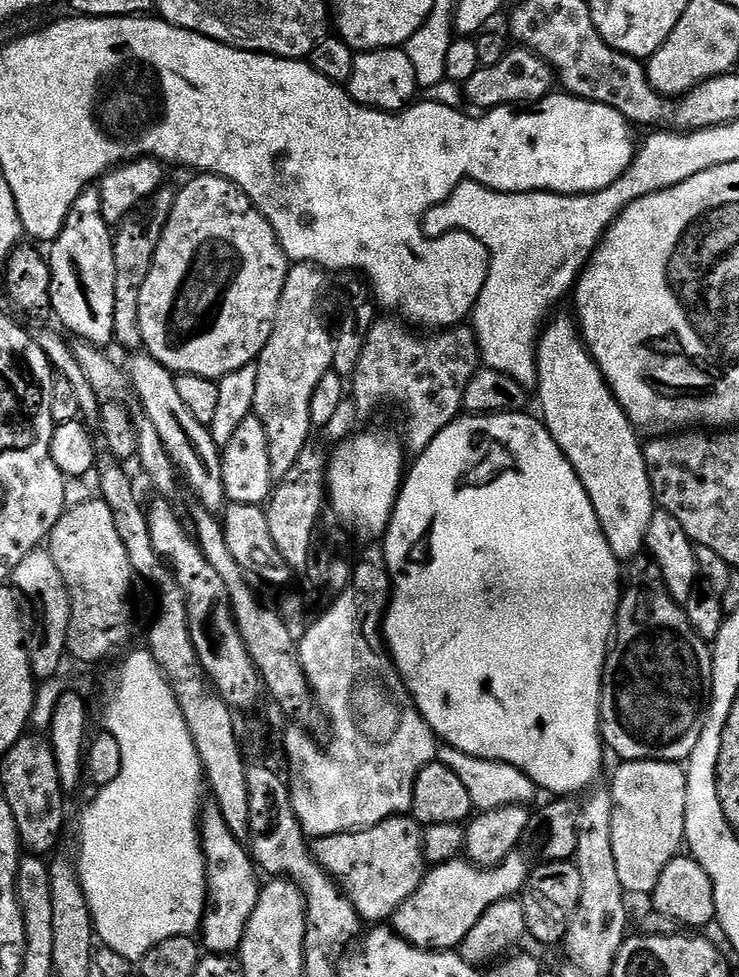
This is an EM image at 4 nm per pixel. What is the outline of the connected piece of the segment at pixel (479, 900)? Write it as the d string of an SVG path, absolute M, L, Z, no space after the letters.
M464 858L449 864L437 864L424 873L424 880L400 909L394 913L390 924L397 936L416 948L429 950L456 950L474 930L474 922L494 906L494 902L507 900L513 895L512 876L507 867L481 868Z

